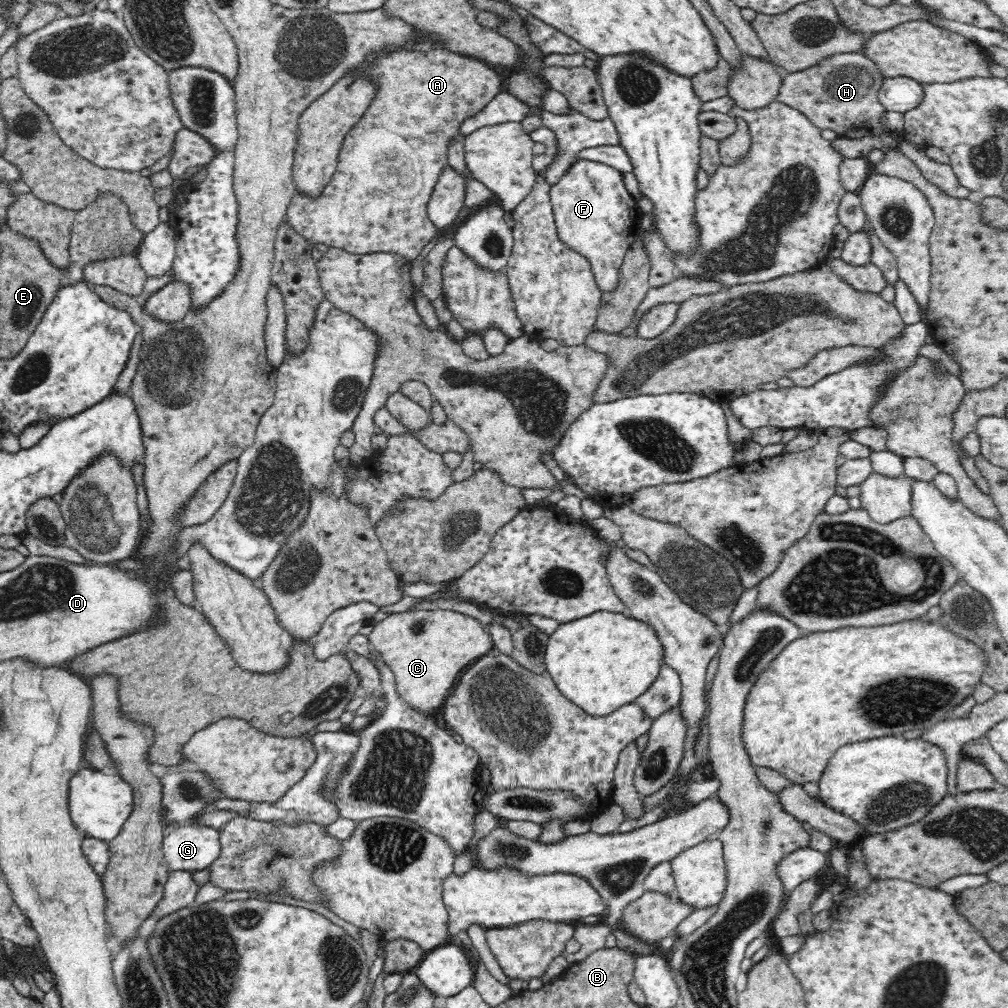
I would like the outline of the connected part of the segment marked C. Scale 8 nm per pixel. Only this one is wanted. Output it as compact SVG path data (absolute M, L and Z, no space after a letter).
M452 610L390 613L367 637L370 647L392 669L398 696L430 719L442 710L463 672L480 657L494 653L486 628L468 615Z

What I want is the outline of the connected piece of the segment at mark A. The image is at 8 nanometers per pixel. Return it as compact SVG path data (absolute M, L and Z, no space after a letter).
M440 46L437 48L425 47L421 49L417 47L414 49L400 48L393 51L379 51L373 59L369 57L367 63L358 63L354 68L346 69L345 76L362 76L362 79L374 83L374 87L378 90L376 90L376 94L374 94L374 98L370 101L370 106L366 109L362 118L354 124L349 133L344 137L339 150L339 161L337 162L335 173L326 185L326 188L324 188L322 196L314 198L314 200L304 199L303 195L297 192L294 198L292 198L290 206L287 208L286 222L312 244L322 242L322 244L327 244L329 247L346 250L346 252L352 254L394 253L414 260L422 252L422 248L430 240L434 240L434 236L438 234L438 228L431 222L427 208L430 196L432 196L434 186L436 186L440 174L448 168L448 150L450 150L450 144L454 140L462 140L464 134L459 130L462 122L465 122L466 118L472 118L472 116L476 116L476 114L482 112L490 104L490 101L494 100L494 97L500 93L500 76L498 76L491 65L470 56L453 53L446 48L440 48Z

